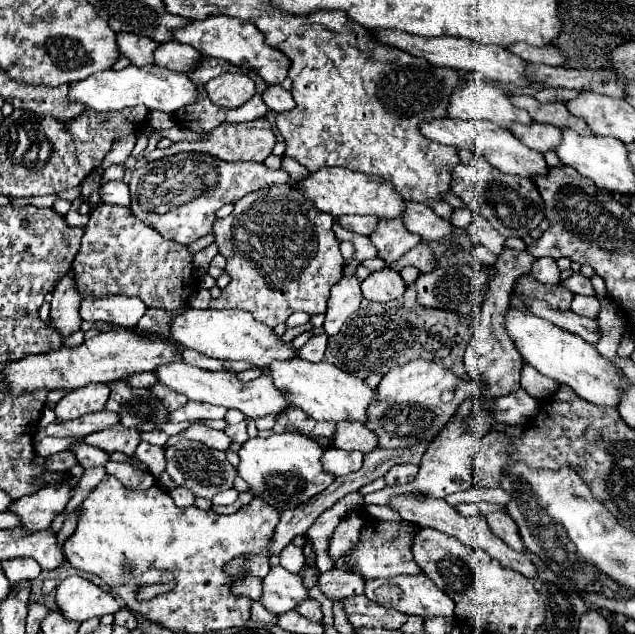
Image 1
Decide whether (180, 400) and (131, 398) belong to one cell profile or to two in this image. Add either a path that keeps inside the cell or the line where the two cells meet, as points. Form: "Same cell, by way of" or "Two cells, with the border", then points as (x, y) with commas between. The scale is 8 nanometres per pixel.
Two cells, with the border (149, 388), (150, 393), (154, 395), (154, 397), (157, 397), (159, 399), (159, 402), (162, 402), (162, 405), (167, 410), (169, 410), (169, 412)

